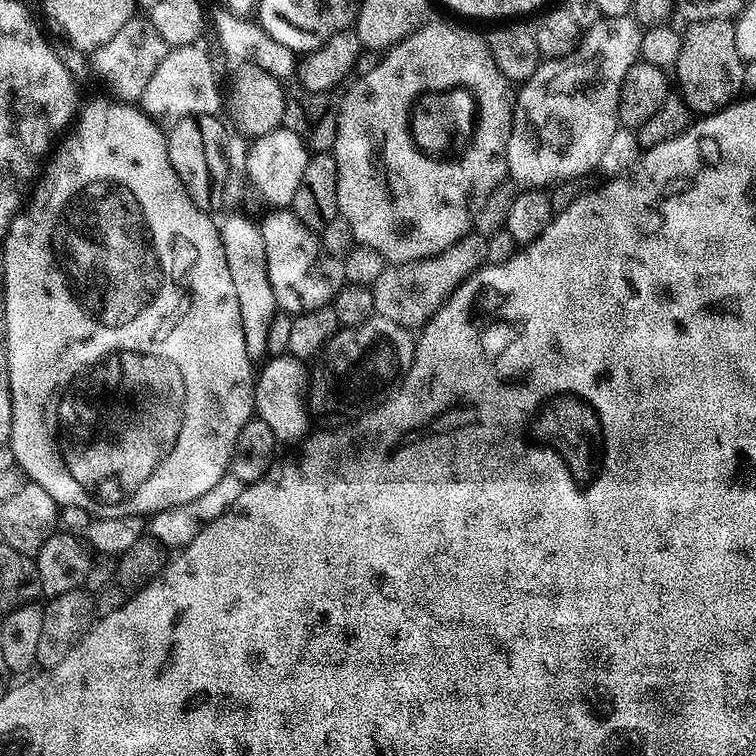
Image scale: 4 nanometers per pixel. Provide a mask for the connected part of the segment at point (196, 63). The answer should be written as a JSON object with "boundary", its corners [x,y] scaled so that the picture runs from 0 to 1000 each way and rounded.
{"boundary":[[[263,57],[251,61],[224,63],[220,77],[209,82],[193,119],[188,119],[184,142],[200,159],[231,161],[247,153],[284,153],[291,143],[291,114],[286,108],[286,90],[275,75],[275,69]]]}

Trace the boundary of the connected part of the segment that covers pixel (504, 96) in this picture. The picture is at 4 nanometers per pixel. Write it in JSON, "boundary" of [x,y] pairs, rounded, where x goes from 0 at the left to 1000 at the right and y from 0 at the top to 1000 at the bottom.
{"boundary":[[[562,30],[548,45],[542,45],[520,63],[504,73],[500,87],[489,93],[489,98],[475,102],[471,112],[456,124],[455,132],[447,138],[447,172],[444,173],[444,194],[442,205],[447,214],[447,272],[452,288],[463,294],[463,304],[468,304],[471,323],[489,325],[489,331],[500,331],[515,351],[546,349],[554,344],[569,341],[606,320],[606,315],[618,312],[626,306],[624,290],[630,280],[638,278],[638,267],[672,233],[669,214],[669,193],[675,188],[675,167],[677,165],[677,140],[680,136],[680,111],[653,87],[653,77],[648,77],[648,66],[643,61],[639,46],[619,37],[607,37],[603,32]]]}

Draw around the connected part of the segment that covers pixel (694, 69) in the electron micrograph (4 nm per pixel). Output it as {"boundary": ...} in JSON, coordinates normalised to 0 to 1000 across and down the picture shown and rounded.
{"boundary":[[[939,24],[938,26],[917,26],[902,42],[902,67],[897,71],[897,82],[892,91],[892,106],[899,110],[898,127],[905,132],[911,149],[937,153],[942,148],[954,148],[985,120],[984,87],[987,81],[976,71],[976,60],[971,56],[974,33],[967,25]]]}

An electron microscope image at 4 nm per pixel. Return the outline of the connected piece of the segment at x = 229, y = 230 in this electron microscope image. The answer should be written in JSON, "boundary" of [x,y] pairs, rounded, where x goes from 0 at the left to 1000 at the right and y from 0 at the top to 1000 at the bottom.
{"boundary":[[[317,278],[308,279],[290,292],[291,319],[299,336],[299,352],[304,357],[304,369],[310,372],[310,390],[315,394],[315,415],[320,415],[320,442],[325,447],[325,468],[335,479],[343,478],[352,467],[352,440],[356,429],[368,411],[362,394],[362,378],[357,378],[357,362],[352,352],[352,320],[347,320],[343,295],[328,286],[321,286]]]}

